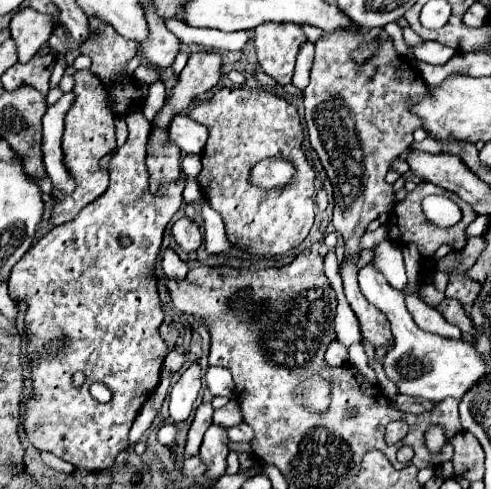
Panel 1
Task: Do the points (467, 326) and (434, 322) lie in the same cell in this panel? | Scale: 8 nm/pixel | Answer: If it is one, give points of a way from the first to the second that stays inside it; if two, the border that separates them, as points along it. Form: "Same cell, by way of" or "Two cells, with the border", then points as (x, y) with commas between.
Two cells, with the border (437, 309), (439, 310), (439, 313), (449, 323), (451, 323), (451, 325), (456, 325), (457, 327), (459, 327), (462, 333)

